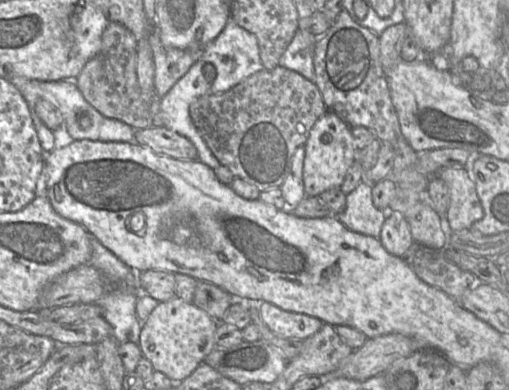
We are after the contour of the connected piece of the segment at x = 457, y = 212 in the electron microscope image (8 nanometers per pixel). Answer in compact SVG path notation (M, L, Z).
M465 167L444 168L437 173L449 189L446 217L452 231L469 229L484 216L471 173Z

